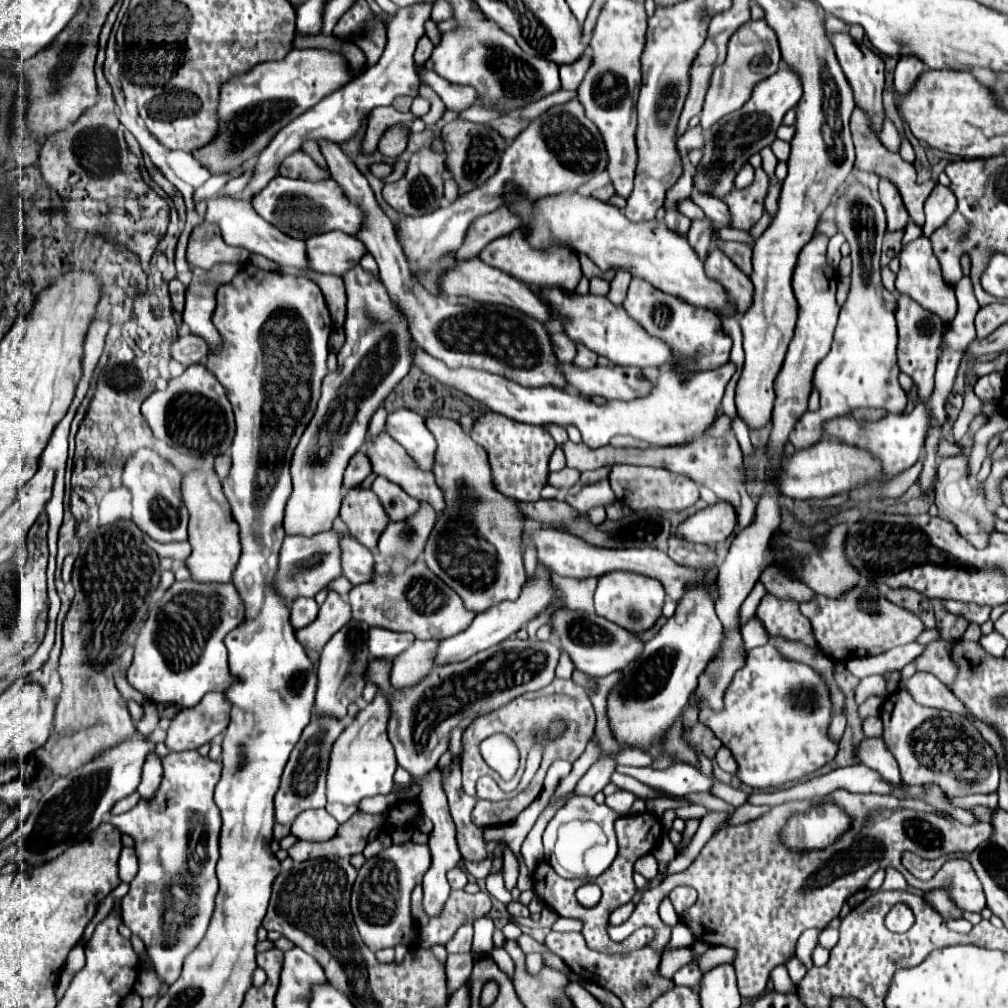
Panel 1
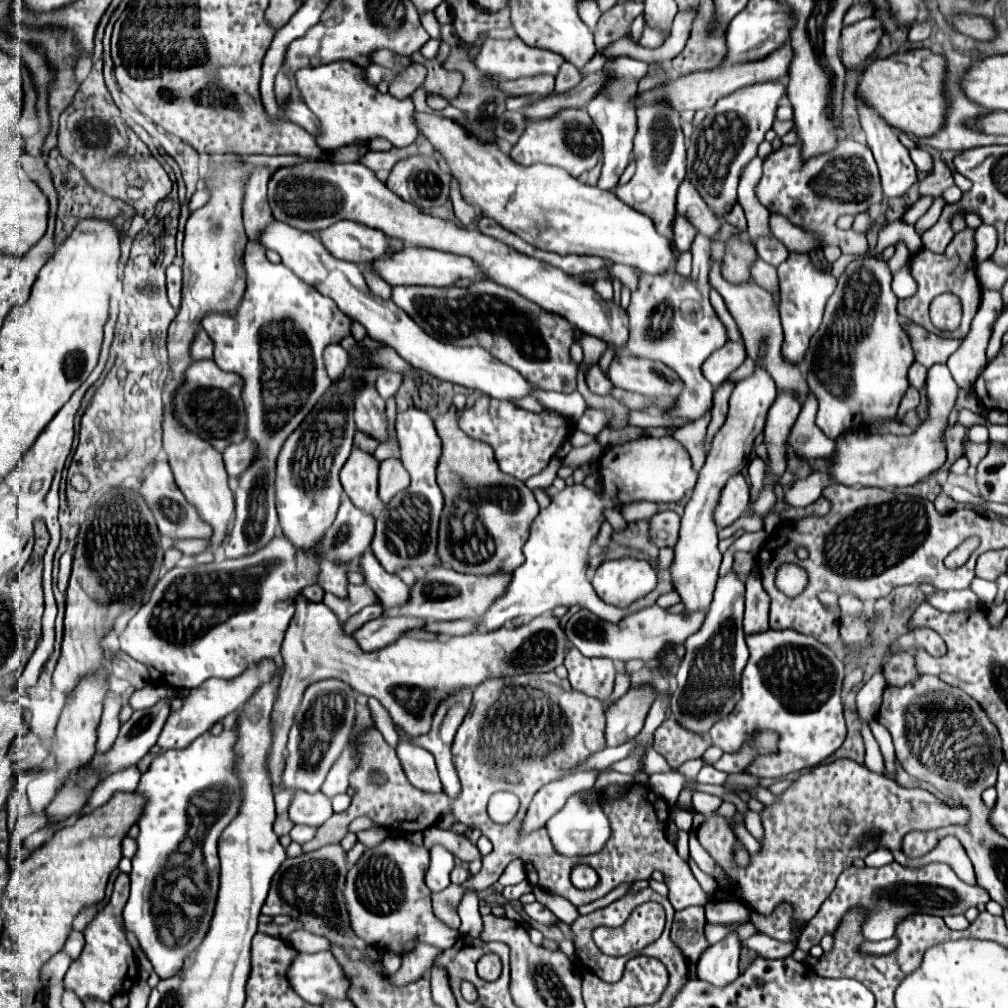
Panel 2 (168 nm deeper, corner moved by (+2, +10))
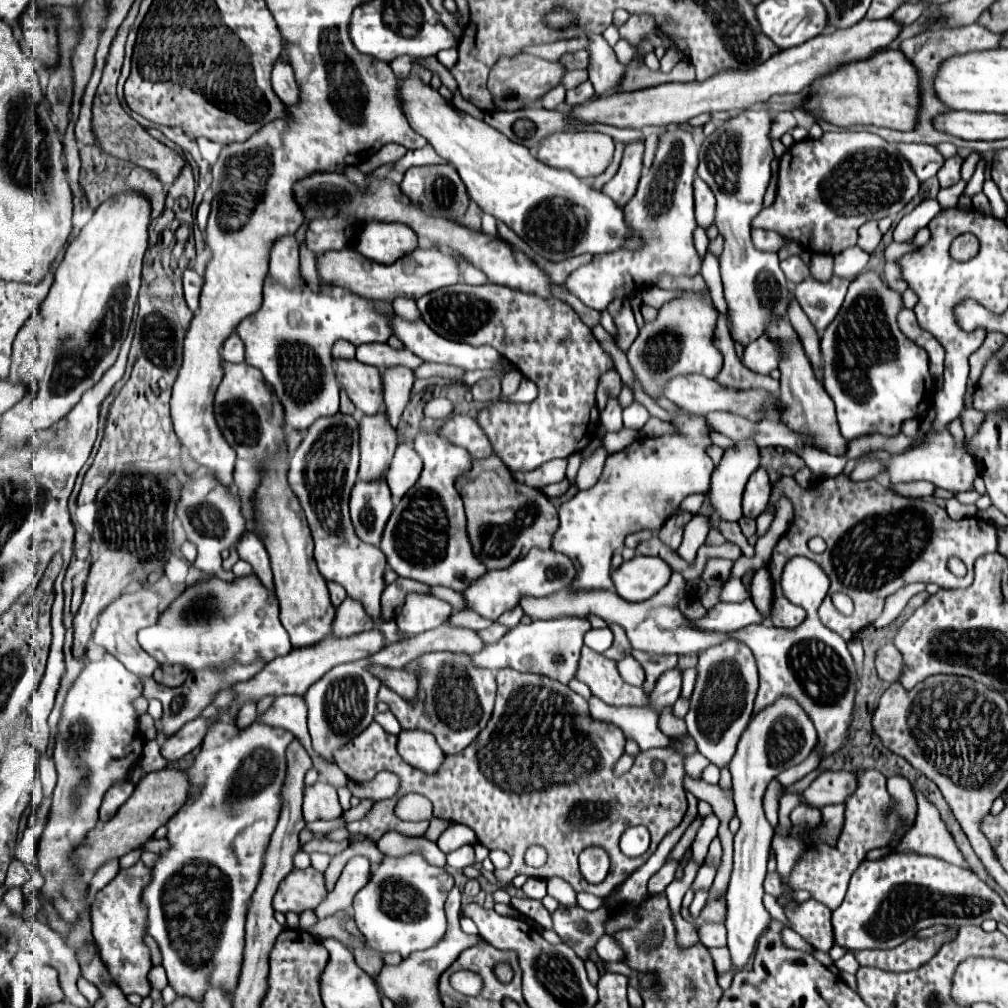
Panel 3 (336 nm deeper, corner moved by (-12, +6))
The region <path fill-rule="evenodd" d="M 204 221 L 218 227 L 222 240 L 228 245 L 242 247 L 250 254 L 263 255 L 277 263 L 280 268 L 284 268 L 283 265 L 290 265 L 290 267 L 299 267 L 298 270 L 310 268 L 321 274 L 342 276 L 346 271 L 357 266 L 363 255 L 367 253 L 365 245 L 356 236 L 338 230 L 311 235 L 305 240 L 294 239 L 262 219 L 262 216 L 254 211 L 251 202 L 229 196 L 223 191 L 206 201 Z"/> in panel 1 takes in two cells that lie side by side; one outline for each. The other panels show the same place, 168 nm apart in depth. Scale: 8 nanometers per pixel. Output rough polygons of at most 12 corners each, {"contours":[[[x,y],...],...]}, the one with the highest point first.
{"contours":[[[218,192],[204,221],[222,240],[280,268],[309,268],[305,240],[279,231],[251,202]],[[343,231],[305,239],[308,266],[342,276],[367,253]]]}

